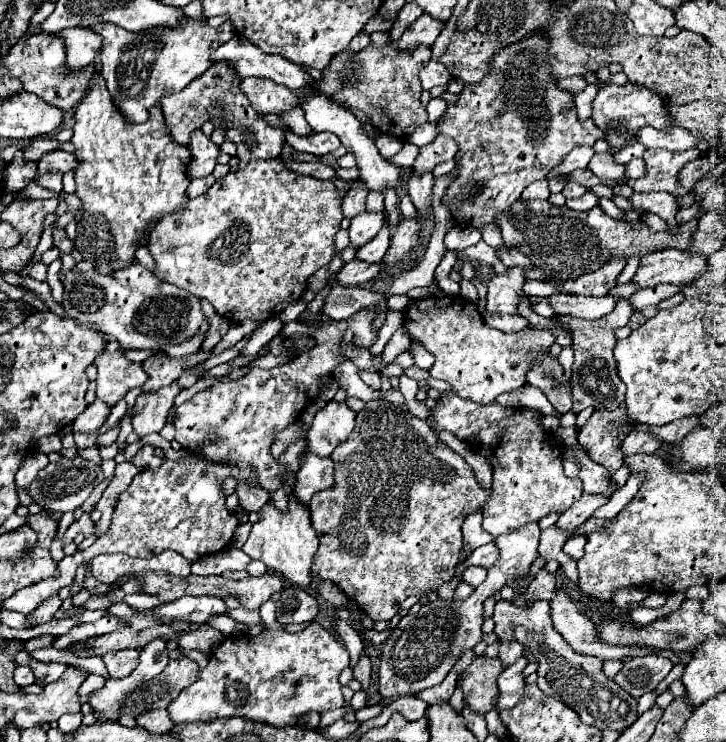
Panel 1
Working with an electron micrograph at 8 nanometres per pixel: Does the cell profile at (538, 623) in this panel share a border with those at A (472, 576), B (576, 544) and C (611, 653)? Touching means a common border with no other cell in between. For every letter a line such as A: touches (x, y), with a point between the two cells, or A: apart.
A: apart
B: apart
C: touches (567, 641)

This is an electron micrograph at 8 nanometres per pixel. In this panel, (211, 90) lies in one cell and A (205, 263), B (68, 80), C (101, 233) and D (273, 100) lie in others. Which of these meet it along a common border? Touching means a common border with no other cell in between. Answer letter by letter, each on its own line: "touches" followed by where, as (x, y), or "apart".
A: touches (262, 159)
B: apart
C: touches (167, 127)
D: touches (248, 99)

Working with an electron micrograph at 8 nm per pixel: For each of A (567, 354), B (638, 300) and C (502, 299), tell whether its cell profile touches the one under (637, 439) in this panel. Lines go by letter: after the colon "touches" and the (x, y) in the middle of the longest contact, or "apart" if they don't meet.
A: apart
B: apart
C: apart

